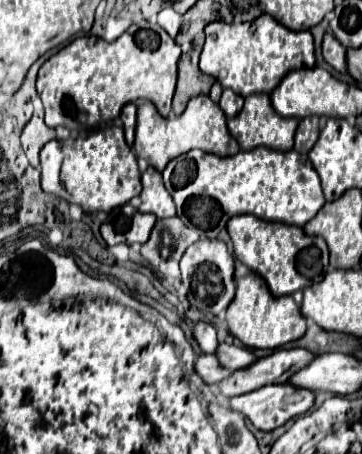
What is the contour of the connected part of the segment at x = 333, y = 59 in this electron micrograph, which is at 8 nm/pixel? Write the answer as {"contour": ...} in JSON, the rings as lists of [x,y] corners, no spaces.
{"contour":[[[326,32],[326,36],[324,36],[322,54],[324,54],[324,60],[334,70],[346,72],[346,48],[342,48],[342,44],[338,44],[338,40],[334,40],[334,36],[330,36],[330,32]]]}

